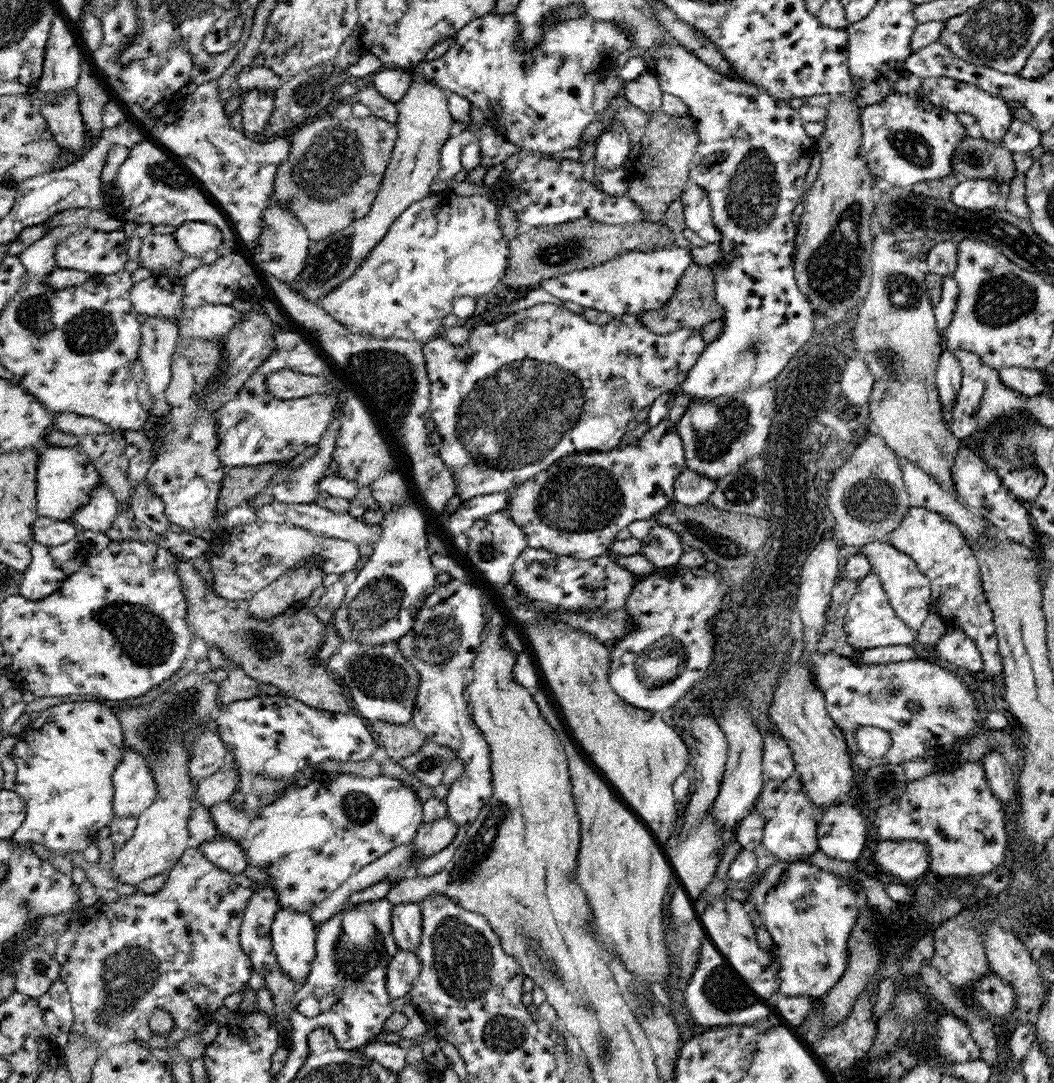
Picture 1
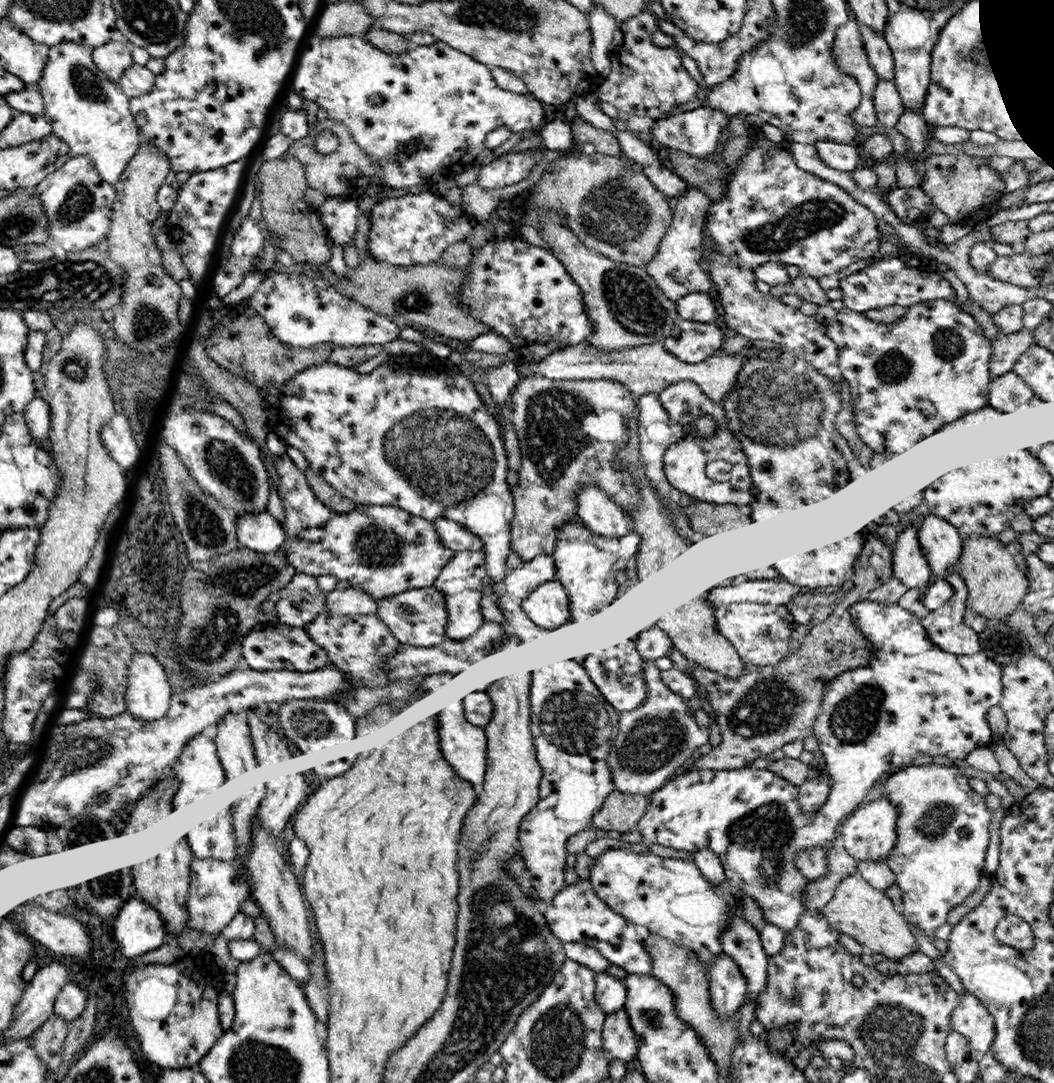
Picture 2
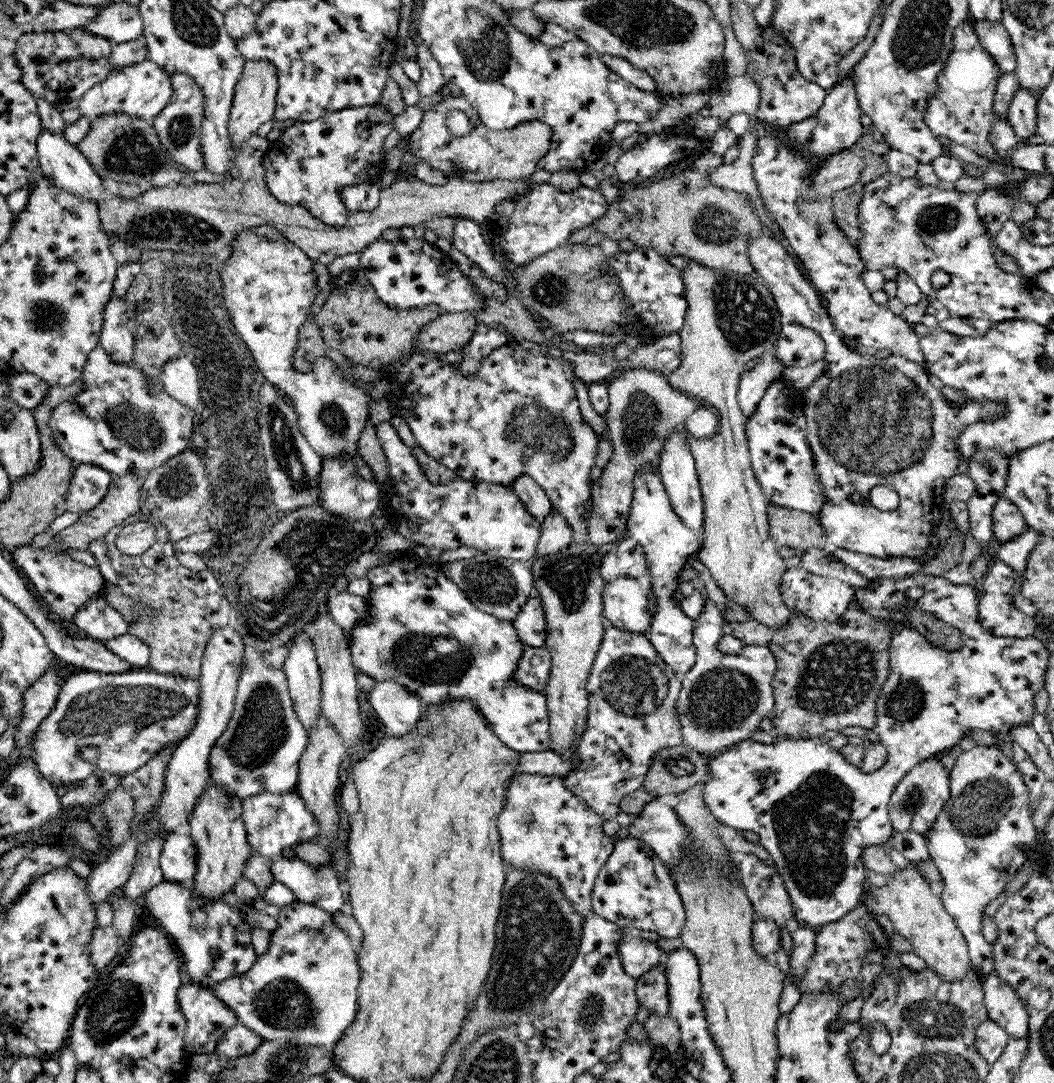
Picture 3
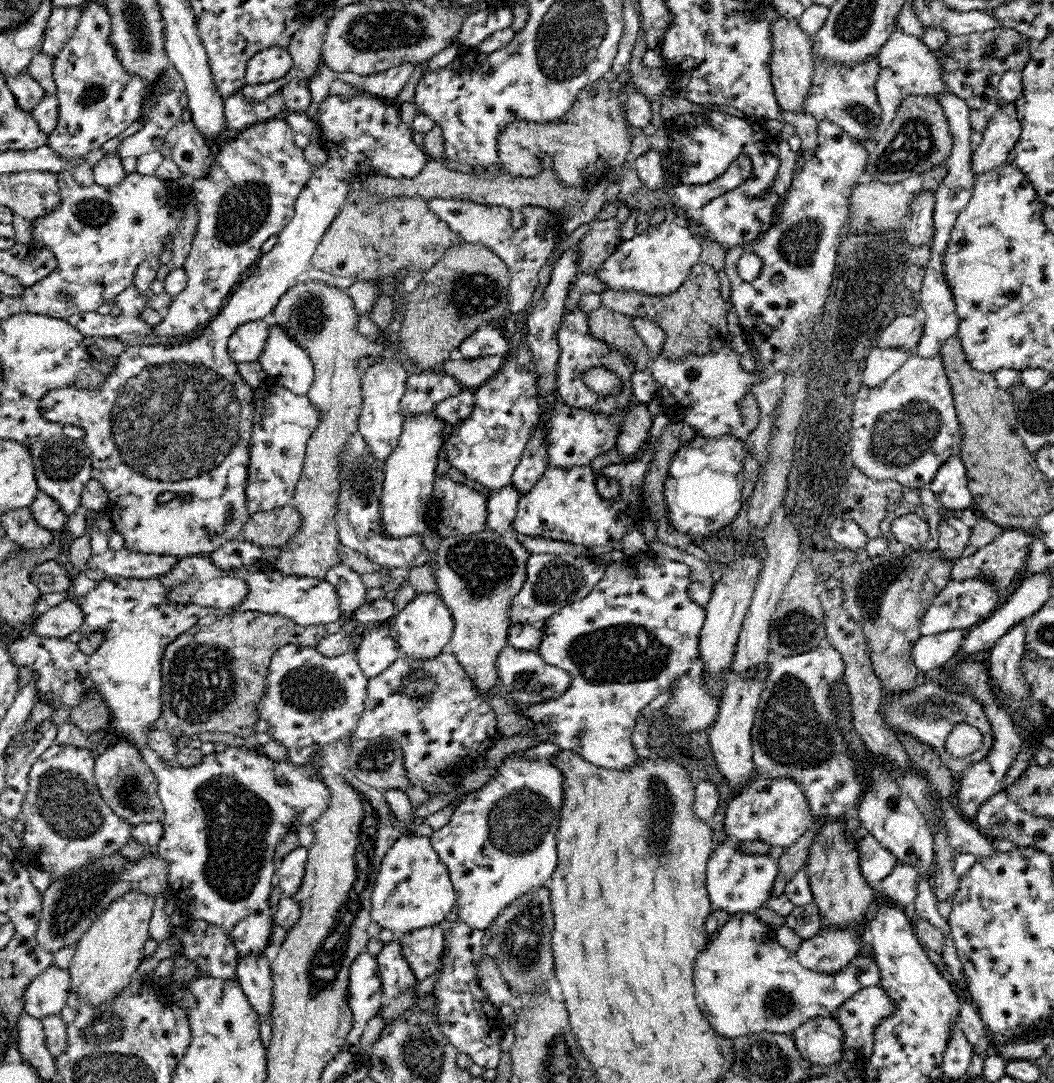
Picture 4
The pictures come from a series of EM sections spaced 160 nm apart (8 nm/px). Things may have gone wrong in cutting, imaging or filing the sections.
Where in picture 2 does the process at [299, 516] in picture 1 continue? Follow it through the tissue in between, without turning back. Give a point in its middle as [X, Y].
[775, 592]

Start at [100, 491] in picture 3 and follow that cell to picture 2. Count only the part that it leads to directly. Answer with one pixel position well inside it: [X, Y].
[14, 555]

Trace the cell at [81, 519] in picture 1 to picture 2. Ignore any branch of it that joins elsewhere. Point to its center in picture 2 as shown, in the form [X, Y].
[909, 567]

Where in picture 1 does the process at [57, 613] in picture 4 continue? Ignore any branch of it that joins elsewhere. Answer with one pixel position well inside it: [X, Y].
[42, 579]

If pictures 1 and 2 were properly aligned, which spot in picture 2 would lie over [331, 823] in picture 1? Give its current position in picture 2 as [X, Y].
[680, 897]

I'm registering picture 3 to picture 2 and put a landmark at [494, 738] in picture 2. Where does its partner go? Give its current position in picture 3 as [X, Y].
[552, 700]

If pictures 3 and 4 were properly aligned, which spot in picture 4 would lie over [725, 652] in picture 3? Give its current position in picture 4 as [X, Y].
[328, 652]

